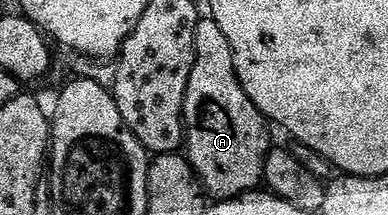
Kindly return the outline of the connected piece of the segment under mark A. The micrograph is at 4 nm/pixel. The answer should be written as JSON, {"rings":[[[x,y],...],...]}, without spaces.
{"rings":[[[211,16],[201,17],[196,29],[196,59],[186,88],[184,129],[188,163],[213,199],[240,198],[264,182],[270,123],[246,96],[236,75],[230,40]]]}

